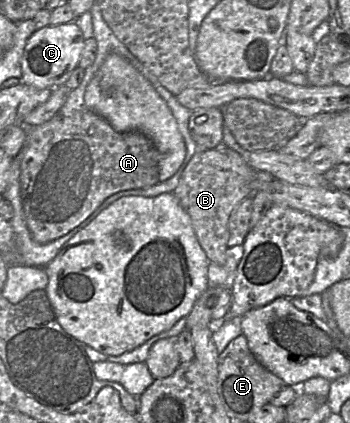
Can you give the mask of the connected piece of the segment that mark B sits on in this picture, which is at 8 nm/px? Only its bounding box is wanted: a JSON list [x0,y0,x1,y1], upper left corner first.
[172,151,275,265]

